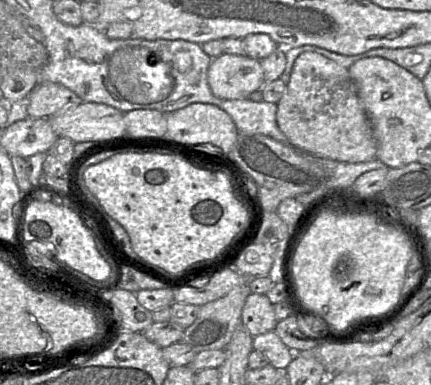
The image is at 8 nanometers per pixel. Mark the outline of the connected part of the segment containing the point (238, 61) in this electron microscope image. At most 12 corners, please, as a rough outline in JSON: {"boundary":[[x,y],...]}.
{"boundary":[[221,54],[208,84],[218,98],[247,99],[265,85],[261,62]]}

